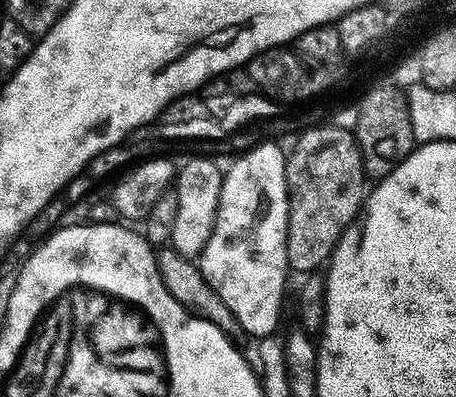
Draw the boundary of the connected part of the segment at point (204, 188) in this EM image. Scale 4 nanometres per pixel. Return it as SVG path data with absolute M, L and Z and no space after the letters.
M191 155L187 159L184 165L178 166L177 176L173 182L173 191L177 195L177 220L173 223L173 235L169 245L181 255L198 259L203 253L205 243L209 243L213 235L224 170L221 165L219 169L219 161L210 156Z

